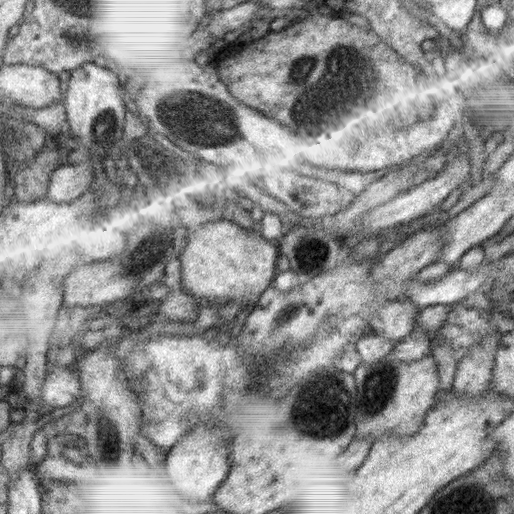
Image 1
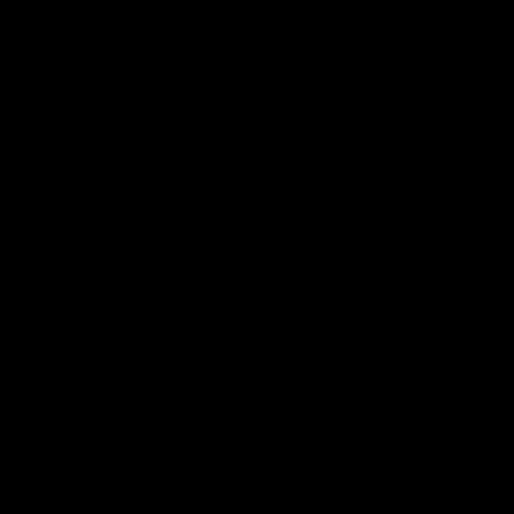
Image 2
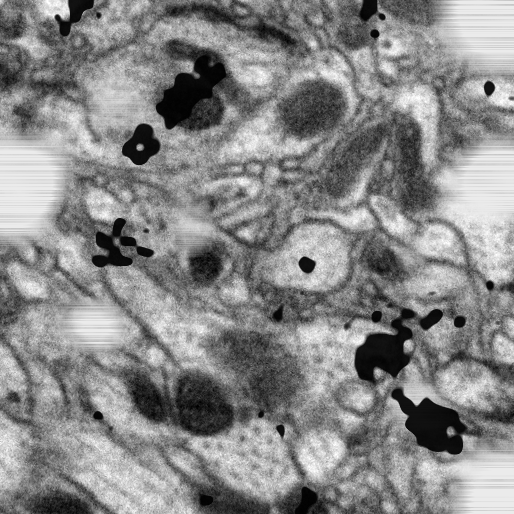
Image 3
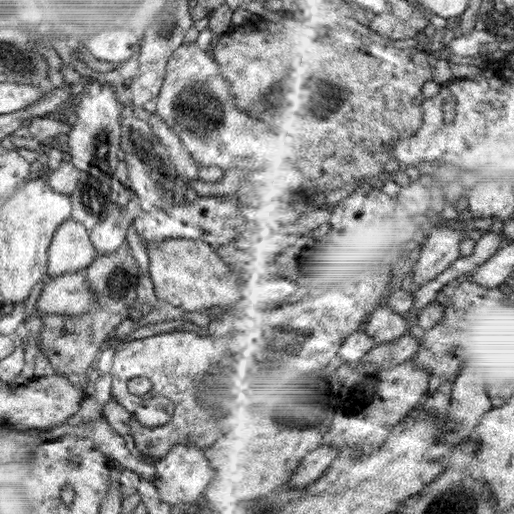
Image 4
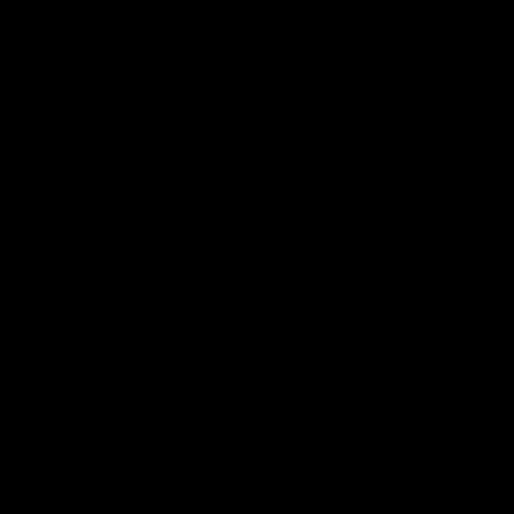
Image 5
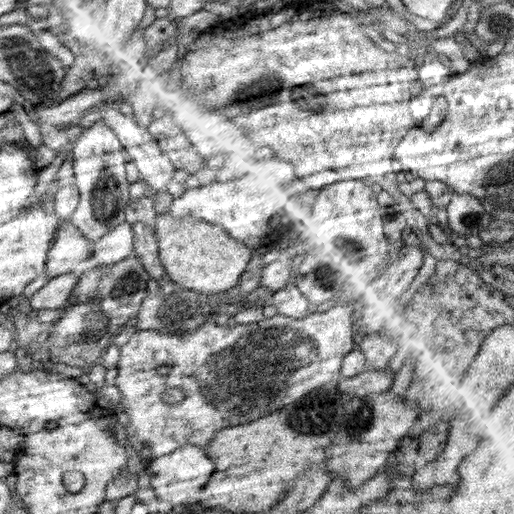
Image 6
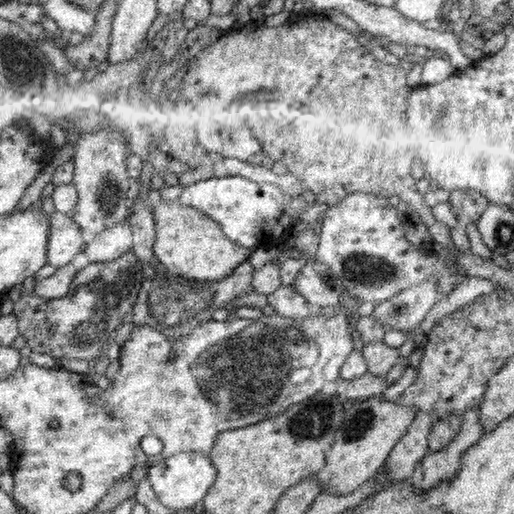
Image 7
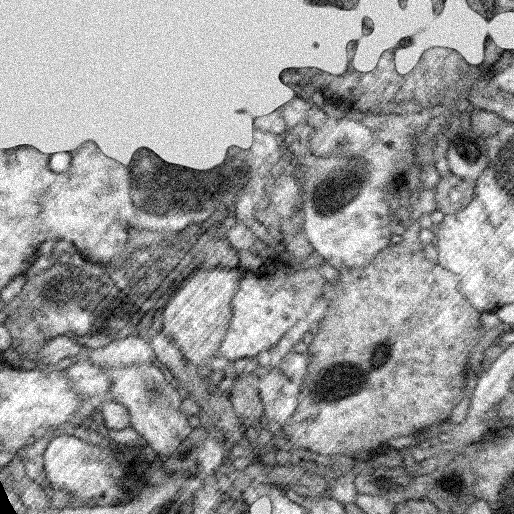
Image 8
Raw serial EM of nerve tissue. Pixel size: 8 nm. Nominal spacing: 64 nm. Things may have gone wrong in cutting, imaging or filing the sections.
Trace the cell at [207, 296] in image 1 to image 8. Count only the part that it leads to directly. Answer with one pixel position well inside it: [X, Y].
[196, 320]

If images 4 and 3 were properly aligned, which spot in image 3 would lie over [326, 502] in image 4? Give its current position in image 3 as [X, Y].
[181, 506]

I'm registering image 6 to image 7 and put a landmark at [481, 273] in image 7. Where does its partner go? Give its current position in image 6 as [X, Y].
[451, 259]

